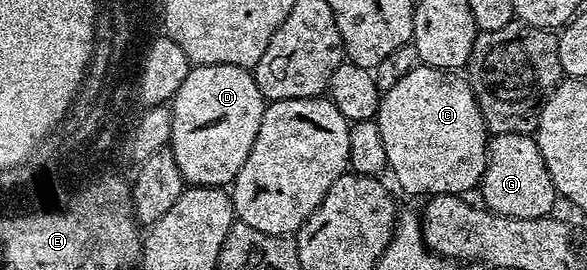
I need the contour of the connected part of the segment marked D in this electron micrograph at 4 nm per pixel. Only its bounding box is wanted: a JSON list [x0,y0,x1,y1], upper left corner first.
[168,64,267,187]

